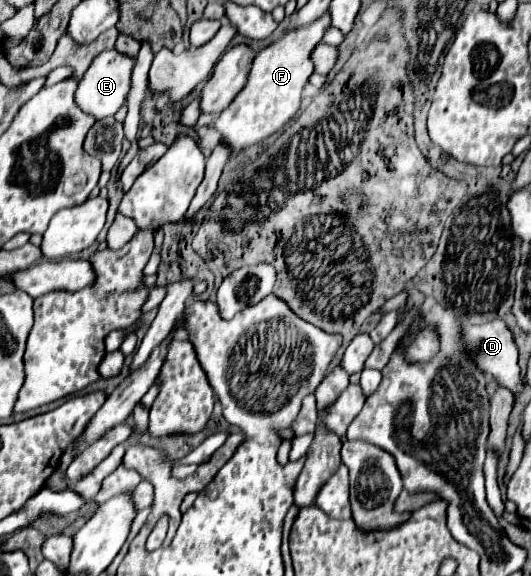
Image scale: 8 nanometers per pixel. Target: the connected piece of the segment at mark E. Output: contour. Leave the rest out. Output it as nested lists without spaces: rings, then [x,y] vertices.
[[[115,49],[111,51],[103,51],[99,53],[91,67],[87,69],[87,73],[83,75],[81,83],[79,83],[79,89],[77,89],[77,105],[89,113],[89,115],[95,115],[97,119],[103,119],[103,117],[113,117],[121,107],[123,103],[127,101],[127,95],[129,95],[129,89],[131,89],[131,71],[135,67],[135,57],[129,57],[129,55],[123,55]]]

